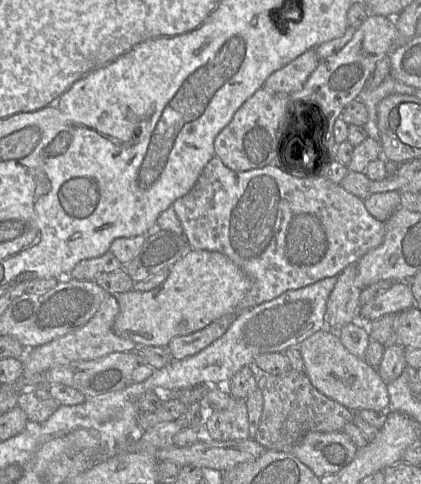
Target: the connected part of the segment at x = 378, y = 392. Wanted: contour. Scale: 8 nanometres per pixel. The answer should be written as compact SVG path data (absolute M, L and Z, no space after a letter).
M320 330L302 341L298 348L304 361L304 373L319 392L353 412L360 409L387 410L389 405L387 383L376 368L364 359L351 354L336 332Z

